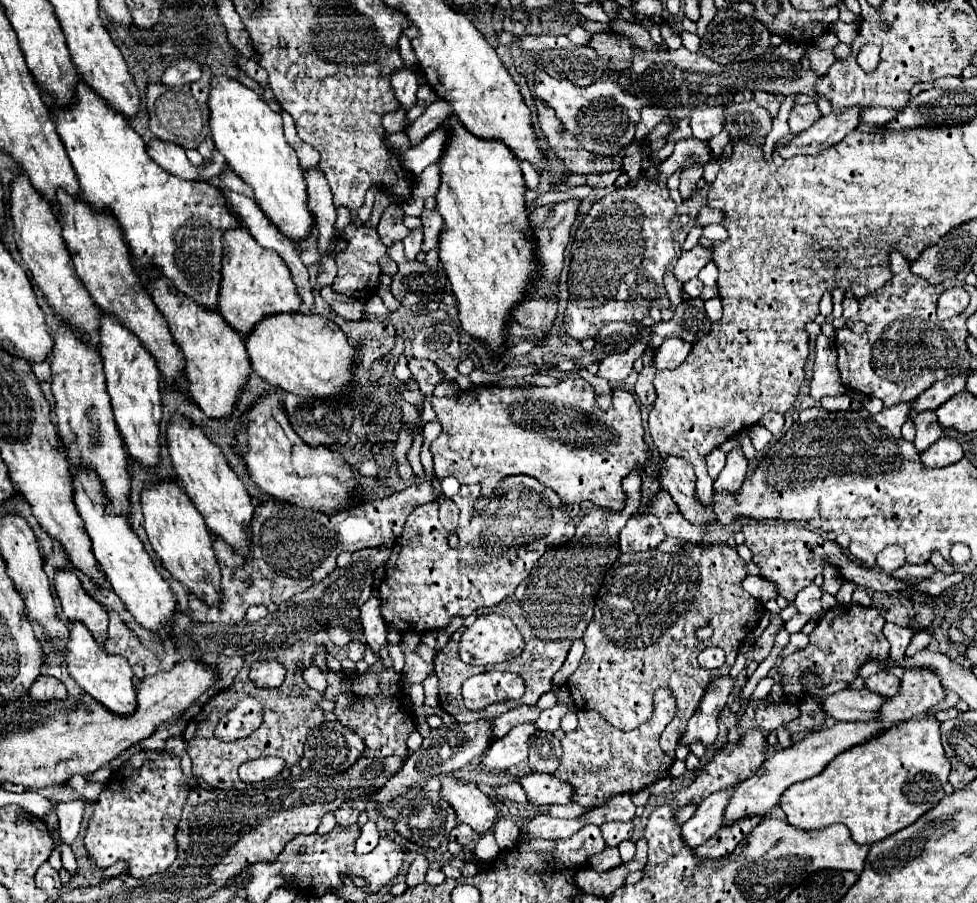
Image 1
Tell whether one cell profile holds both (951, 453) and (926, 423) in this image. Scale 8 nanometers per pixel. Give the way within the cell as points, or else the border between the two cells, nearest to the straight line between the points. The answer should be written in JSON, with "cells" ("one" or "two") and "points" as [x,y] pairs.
{"cells":"two","points":[[920,453],[923,453],[925,452],[925,450],[928,450],[935,442],[937,442],[937,440],[939,440],[939,438],[942,438],[946,434]]}

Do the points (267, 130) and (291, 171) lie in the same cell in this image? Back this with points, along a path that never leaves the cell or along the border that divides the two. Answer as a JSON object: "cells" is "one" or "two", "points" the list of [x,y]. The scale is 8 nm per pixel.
{"cells":"one","points":[[275,156]]}

